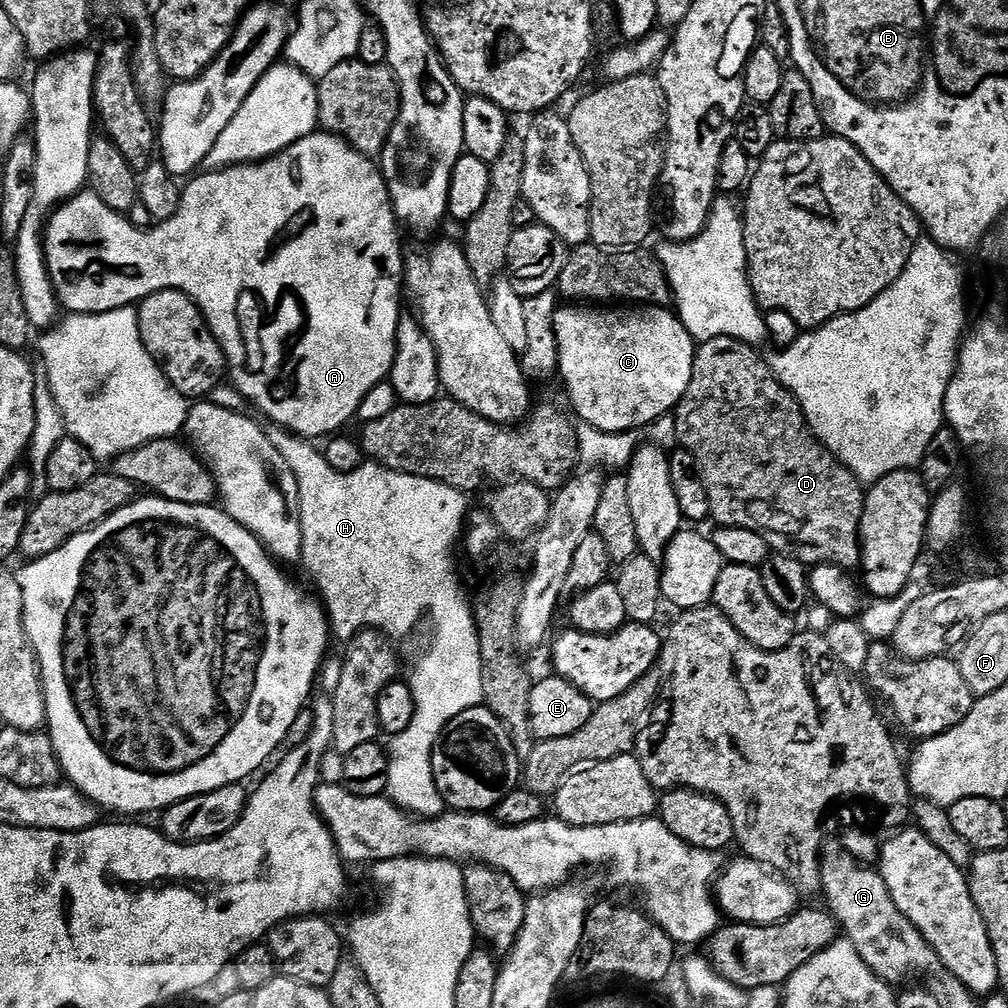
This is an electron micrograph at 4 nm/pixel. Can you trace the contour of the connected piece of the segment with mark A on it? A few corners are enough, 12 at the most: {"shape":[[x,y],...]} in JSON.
{"shape":[[311,132],[135,228],[42,233],[57,301],[189,296],[231,387],[331,437],[391,373],[384,173]]}

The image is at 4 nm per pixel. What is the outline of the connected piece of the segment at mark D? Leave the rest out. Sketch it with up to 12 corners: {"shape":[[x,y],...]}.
{"shape":[[745,341],[674,409],[710,516],[858,564],[865,489]]}

